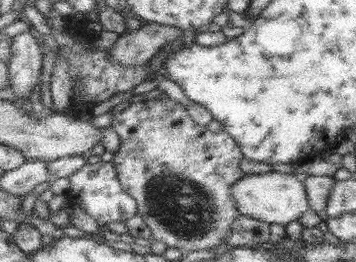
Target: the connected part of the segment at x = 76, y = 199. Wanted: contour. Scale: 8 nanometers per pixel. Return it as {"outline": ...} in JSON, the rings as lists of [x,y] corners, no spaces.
{"outline":[[[113,161],[84,165],[69,176],[72,186],[66,193],[71,207],[82,208],[90,217],[95,219],[102,230],[108,229],[109,222],[126,223],[134,216],[139,215],[139,204],[134,196],[123,187]]]}

